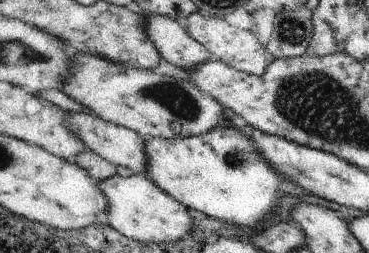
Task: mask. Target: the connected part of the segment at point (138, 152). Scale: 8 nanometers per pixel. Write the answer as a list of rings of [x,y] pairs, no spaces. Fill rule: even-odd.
[[[68,111],[66,122],[68,122],[70,132],[84,142],[86,149],[92,150],[94,154],[98,154],[98,156],[116,166],[126,166],[134,173],[145,174],[148,156],[144,152],[145,140],[142,140],[137,131],[106,122],[106,120],[102,120],[99,116],[94,116],[92,113]]]

